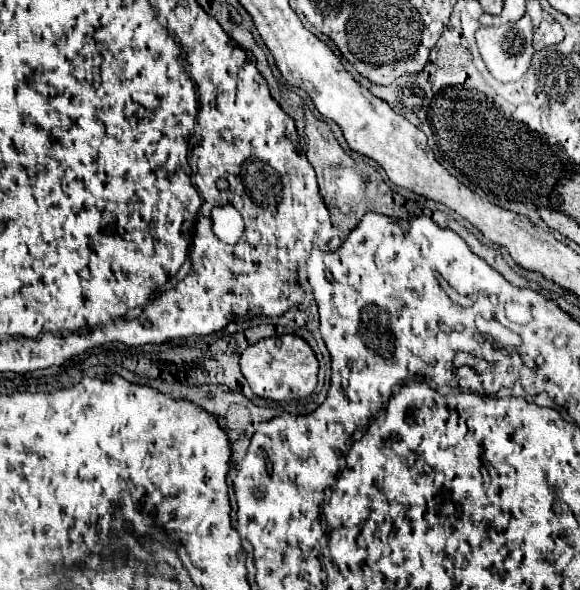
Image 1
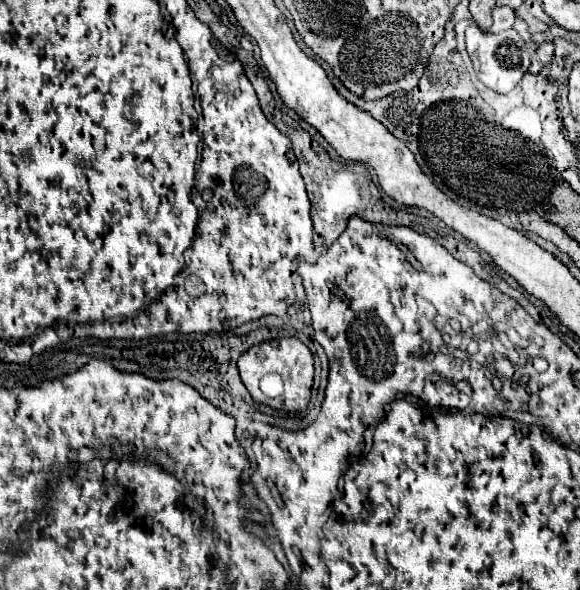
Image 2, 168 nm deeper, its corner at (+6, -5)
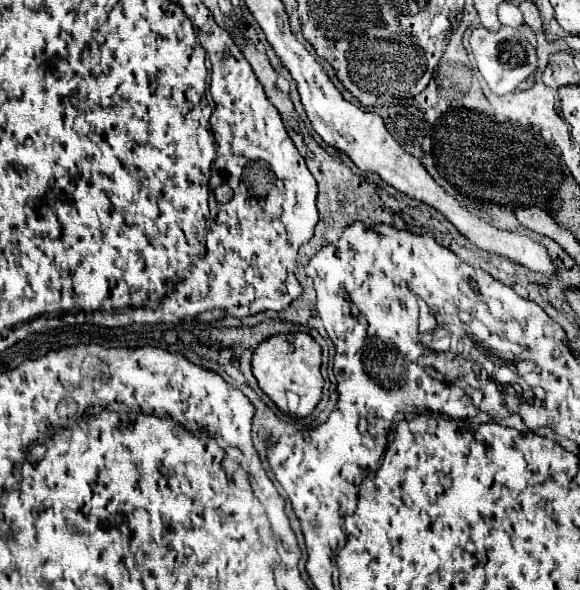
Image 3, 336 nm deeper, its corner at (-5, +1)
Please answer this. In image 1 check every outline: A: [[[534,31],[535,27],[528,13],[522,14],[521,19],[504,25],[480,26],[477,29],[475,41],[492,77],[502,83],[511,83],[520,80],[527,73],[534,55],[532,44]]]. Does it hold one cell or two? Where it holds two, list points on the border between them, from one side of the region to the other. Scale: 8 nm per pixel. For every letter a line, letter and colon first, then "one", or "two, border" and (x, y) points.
A: one

